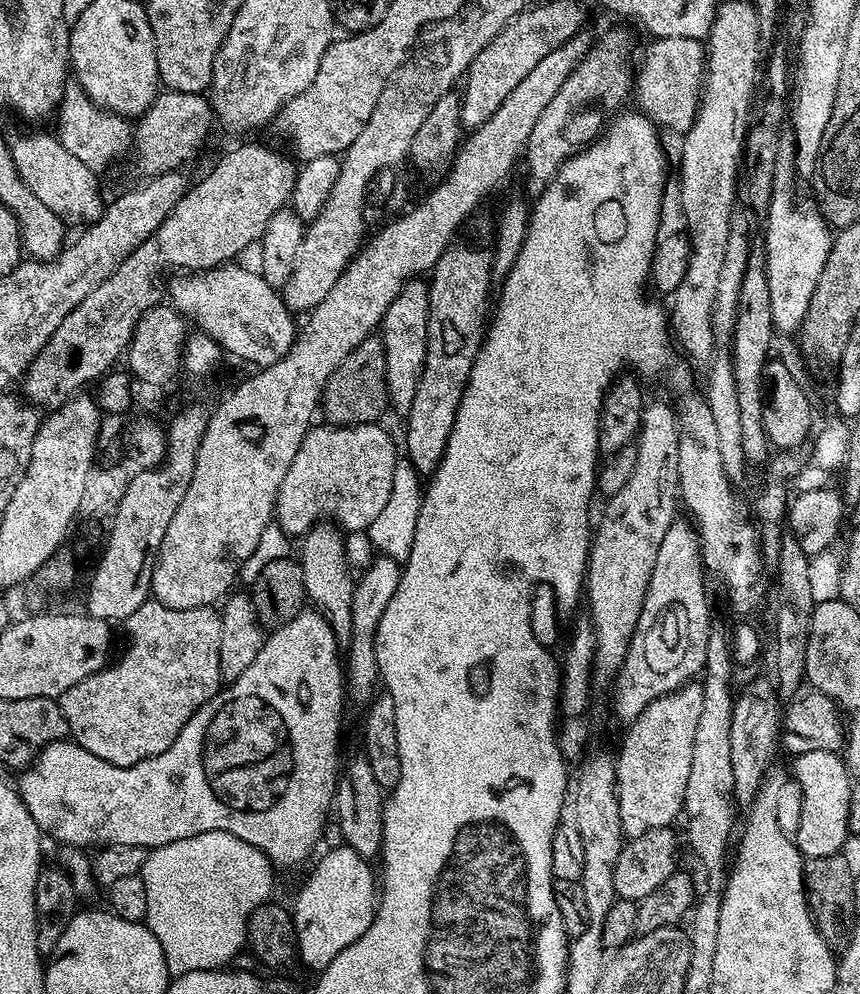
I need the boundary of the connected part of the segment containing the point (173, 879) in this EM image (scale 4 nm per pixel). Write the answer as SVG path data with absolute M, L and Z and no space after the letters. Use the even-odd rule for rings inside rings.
M203 832L194 838L182 838L178 842L170 842L161 848L151 849L145 855L144 866L140 869L138 875L144 879L146 886L146 910L148 911L146 923L148 929L154 934L154 938L158 938L158 942L162 946L162 954L166 954L169 977L175 978L182 974L190 974L194 970L210 970L211 968L220 970L231 965L228 963L239 954L240 947L245 947L249 914L260 904L269 903L271 896L268 895L272 892L272 871L274 871L274 865L262 850L258 850L250 842L242 842L242 838L238 838L229 832Z

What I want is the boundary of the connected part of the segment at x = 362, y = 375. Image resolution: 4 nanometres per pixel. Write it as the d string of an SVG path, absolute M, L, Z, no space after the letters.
M371 334L356 349L350 350L345 360L330 374L322 395L322 416L329 425L351 426L375 424L380 415L389 411L386 386L386 360L384 342L379 335Z

